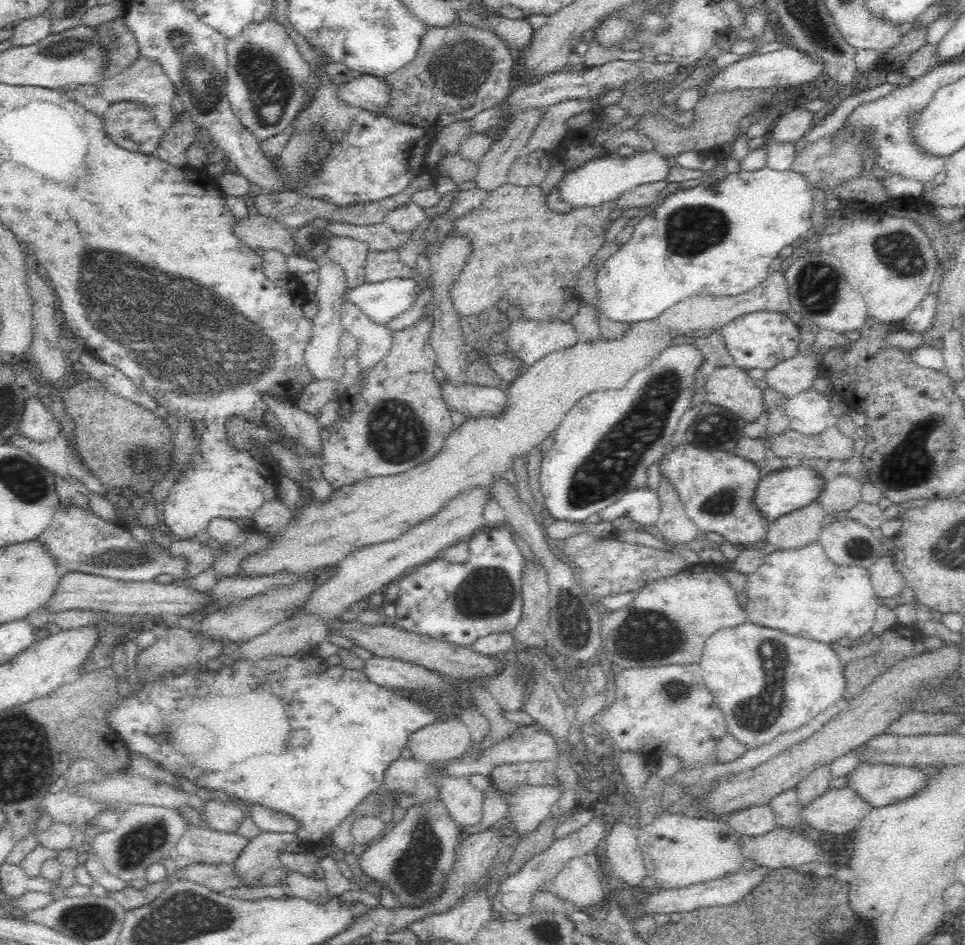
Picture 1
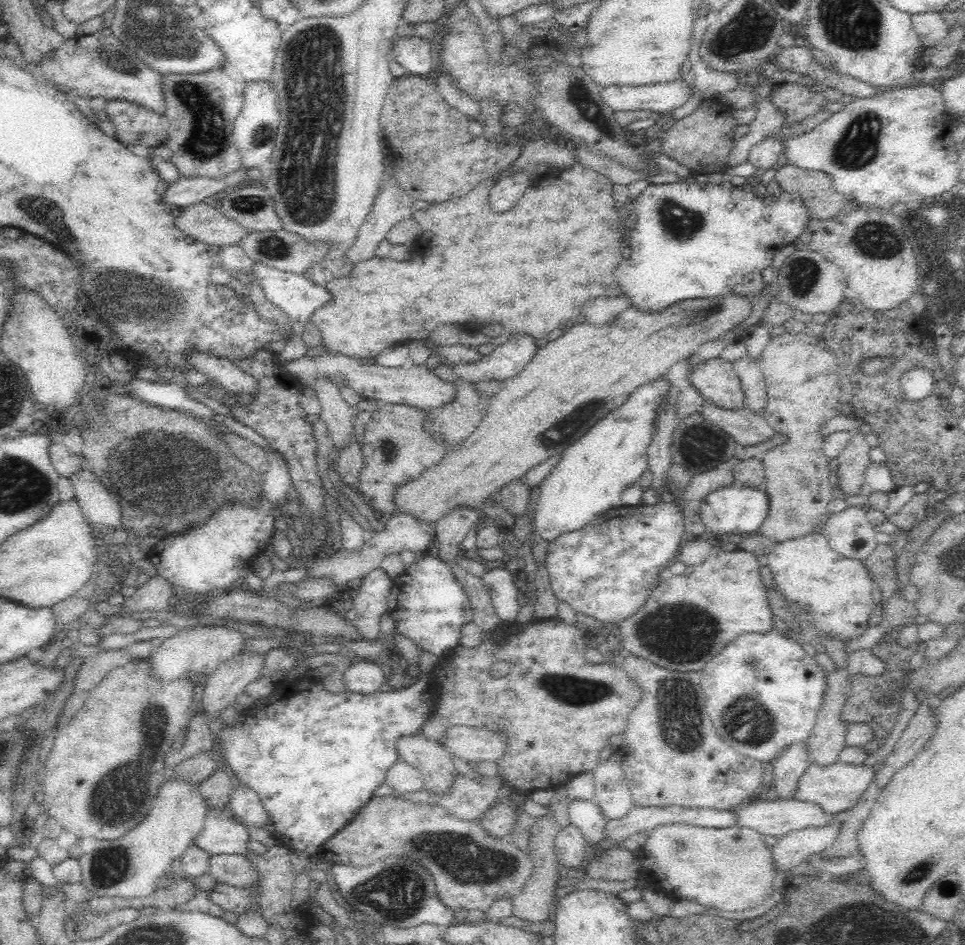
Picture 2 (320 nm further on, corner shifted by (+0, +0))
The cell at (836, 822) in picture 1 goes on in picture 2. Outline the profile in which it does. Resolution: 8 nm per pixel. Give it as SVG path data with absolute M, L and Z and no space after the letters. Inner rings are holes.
M772 795L768 802L747 802L735 809L736 824L750 828L762 836L780 838L794 830L828 825L832 816L827 816L820 807L810 802L800 802L794 799L779 799Z

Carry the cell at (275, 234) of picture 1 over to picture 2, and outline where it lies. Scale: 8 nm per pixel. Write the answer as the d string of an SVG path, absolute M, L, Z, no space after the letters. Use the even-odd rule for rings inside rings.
M201 202L180 207L174 225L186 236L218 246L237 245L238 240L249 232L240 223L226 218L217 208Z

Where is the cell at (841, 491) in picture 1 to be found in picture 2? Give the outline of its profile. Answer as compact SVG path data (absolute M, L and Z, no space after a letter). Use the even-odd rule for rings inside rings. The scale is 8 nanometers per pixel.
M858 430L852 434L846 448L837 456L835 469L838 474L838 487L846 497L860 494L860 486L865 483L864 472L871 463L870 449L866 433Z

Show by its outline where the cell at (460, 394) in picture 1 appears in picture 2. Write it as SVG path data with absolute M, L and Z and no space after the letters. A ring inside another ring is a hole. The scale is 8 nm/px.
M328 352L320 356L302 356L298 360L281 362L280 366L295 376L305 387L312 387L320 377L332 381L338 386L353 388L363 398L376 398L380 403L402 404L412 408L436 409L446 405L456 396L456 385L442 381L432 374L425 365L414 365L412 368L388 368L378 363L364 364L360 359L350 358L346 355L334 355Z

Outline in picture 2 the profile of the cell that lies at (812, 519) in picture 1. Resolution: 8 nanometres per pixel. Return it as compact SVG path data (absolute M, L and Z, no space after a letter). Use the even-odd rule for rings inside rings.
M802 331L798 334L787 332L772 338L757 360L766 387L767 404L762 418L774 429L774 434L787 437L783 445L768 450L760 459L764 469L764 493L768 495L768 512L755 534L770 538L774 544L819 531L829 515L828 502L833 500L834 486L828 479L832 465L831 459L823 451L826 436L821 434L821 428L828 420L844 414L840 400L841 390L837 383L837 358L832 352L822 348L818 338Z

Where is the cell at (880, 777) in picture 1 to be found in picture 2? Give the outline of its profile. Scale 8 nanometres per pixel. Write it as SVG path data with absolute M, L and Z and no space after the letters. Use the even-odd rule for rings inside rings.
M837 761L822 767L812 762L799 777L797 788L791 799L814 803L827 816L834 816L842 810L852 809L853 806L856 806L872 783L874 776L873 768L868 768L863 764L845 764Z

